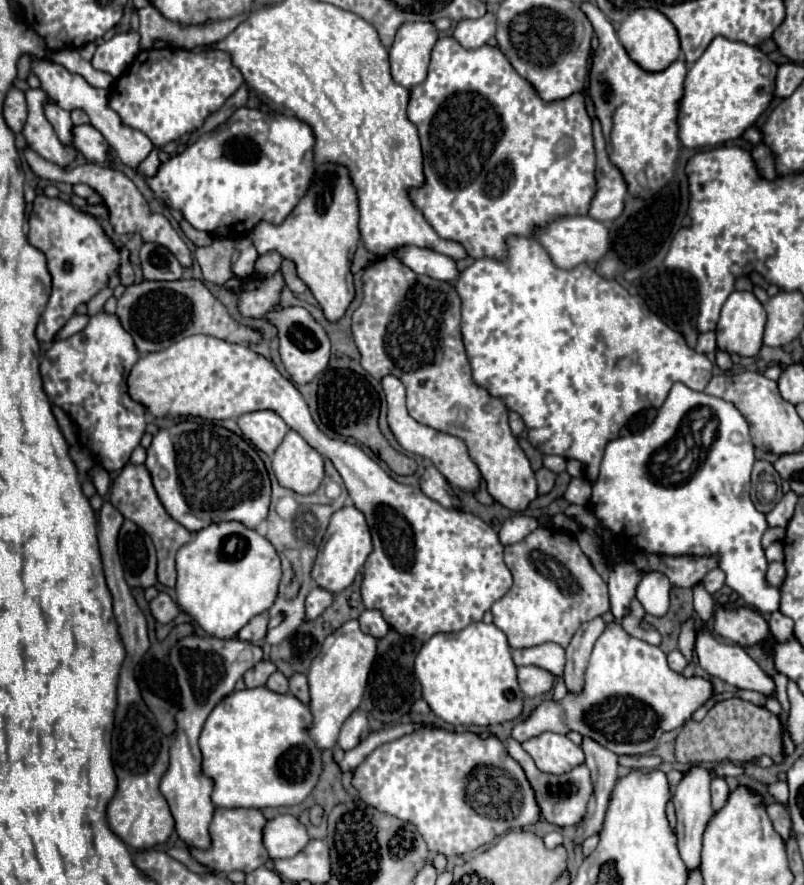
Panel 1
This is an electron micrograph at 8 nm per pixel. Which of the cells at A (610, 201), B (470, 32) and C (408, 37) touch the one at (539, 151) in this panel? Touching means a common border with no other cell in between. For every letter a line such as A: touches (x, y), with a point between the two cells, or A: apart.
A: touches (594, 151)
B: touches (465, 47)
C: touches (428, 64)

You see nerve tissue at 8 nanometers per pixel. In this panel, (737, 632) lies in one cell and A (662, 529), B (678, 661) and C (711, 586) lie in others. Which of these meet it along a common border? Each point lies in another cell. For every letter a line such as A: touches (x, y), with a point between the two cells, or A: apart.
A: touches (753, 609)
B: apart
C: apart

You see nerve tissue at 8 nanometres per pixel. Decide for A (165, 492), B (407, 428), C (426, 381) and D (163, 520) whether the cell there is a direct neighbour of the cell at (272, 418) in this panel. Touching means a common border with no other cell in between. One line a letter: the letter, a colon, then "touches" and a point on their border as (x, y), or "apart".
A: touches (250, 442)
B: apart
C: apart
D: apart

